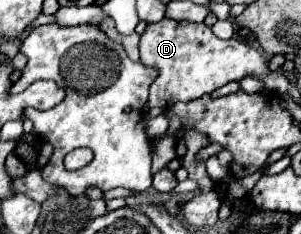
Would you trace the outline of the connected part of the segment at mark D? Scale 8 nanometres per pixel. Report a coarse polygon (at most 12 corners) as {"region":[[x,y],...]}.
{"region":[[163,18],[139,42],[149,106],[285,76],[237,38]]}

